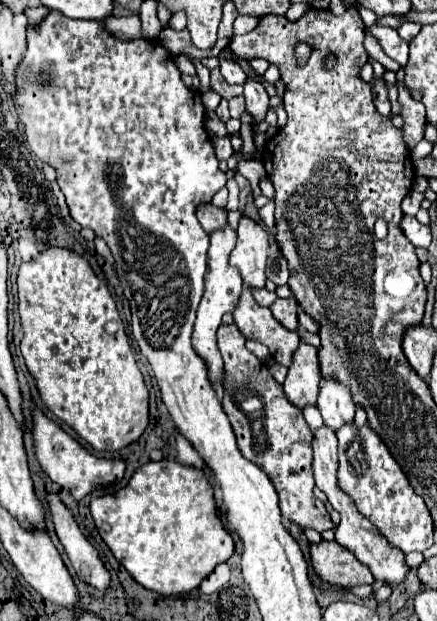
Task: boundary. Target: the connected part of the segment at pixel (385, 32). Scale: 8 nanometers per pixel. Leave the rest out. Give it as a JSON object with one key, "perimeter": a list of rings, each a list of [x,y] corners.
{"perimeter":[[[368,27],[368,33],[372,33],[380,45],[384,47],[386,55],[392,57],[394,61],[398,61],[402,67],[408,63],[408,43],[402,41],[396,33],[396,29],[388,29],[388,27]]]}

